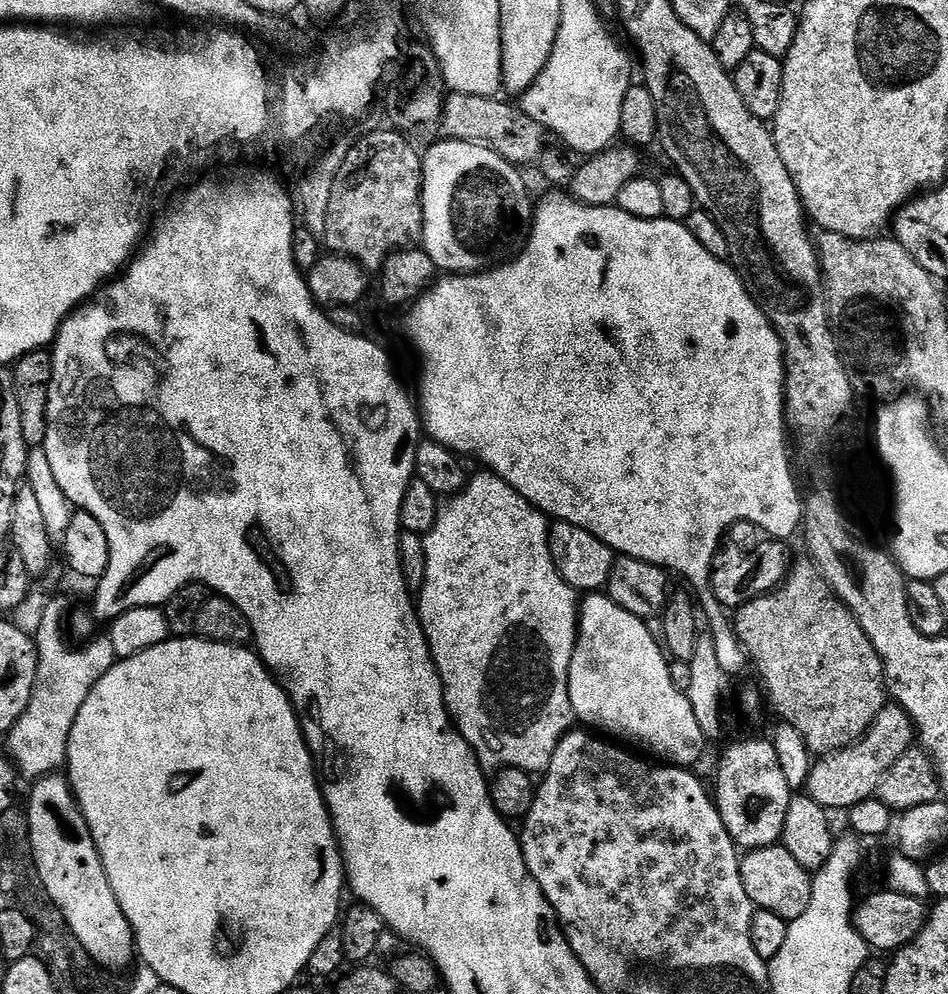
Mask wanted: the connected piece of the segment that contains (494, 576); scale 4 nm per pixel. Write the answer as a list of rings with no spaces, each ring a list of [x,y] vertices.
[[[480,470],[476,477],[469,479],[464,487],[456,493],[455,496],[449,496],[437,507],[436,521],[431,529],[425,532],[424,550],[426,552],[426,578],[424,584],[421,586],[418,593],[418,611],[420,613],[420,625],[424,631],[426,642],[430,646],[430,654],[432,661],[436,663],[436,673],[440,676],[440,681],[444,687],[444,705],[448,707],[448,713],[452,715],[452,722],[456,726],[456,731],[461,732],[466,738],[466,742],[476,752],[476,759],[479,760],[481,768],[485,770],[499,770],[501,768],[521,768],[524,772],[533,774],[543,773],[550,766],[550,758],[554,758],[554,750],[558,746],[558,742],[566,733],[573,731],[574,717],[572,714],[572,707],[570,706],[570,694],[568,693],[568,675],[570,674],[570,658],[576,649],[576,629],[580,618],[581,601],[578,599],[576,589],[570,587],[562,577],[558,574],[558,570],[552,561],[550,554],[550,546],[548,545],[548,529],[550,527],[549,517],[545,516],[543,512],[539,512],[529,500],[522,498],[522,494],[518,494],[518,490],[514,490],[502,478],[498,478],[495,472],[491,470]]]

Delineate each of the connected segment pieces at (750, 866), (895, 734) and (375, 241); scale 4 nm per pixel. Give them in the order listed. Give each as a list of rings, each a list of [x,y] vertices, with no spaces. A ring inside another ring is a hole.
[[[782,843],[745,851],[740,862],[740,873],[746,894],[750,894],[753,905],[759,910],[770,910],[770,914],[778,914],[778,918],[790,922],[794,918],[802,918],[802,914],[812,908],[810,898],[813,873],[799,865]]]
[[[885,703],[870,730],[866,730],[866,734],[858,743],[826,754],[815,761],[817,764],[808,776],[807,795],[827,810],[850,810],[858,806],[858,802],[873,799],[882,778],[886,778],[886,770],[890,770],[890,766],[894,766],[894,762],[902,758],[902,754],[912,749],[916,739],[916,727],[912,724],[910,714],[906,714],[900,704]]]
[[[390,130],[365,131],[349,150],[334,178],[330,206],[326,213],[326,230],[322,244],[329,253],[353,260],[369,274],[379,273],[386,258],[397,250],[408,250],[424,235],[424,161],[405,133]]]

